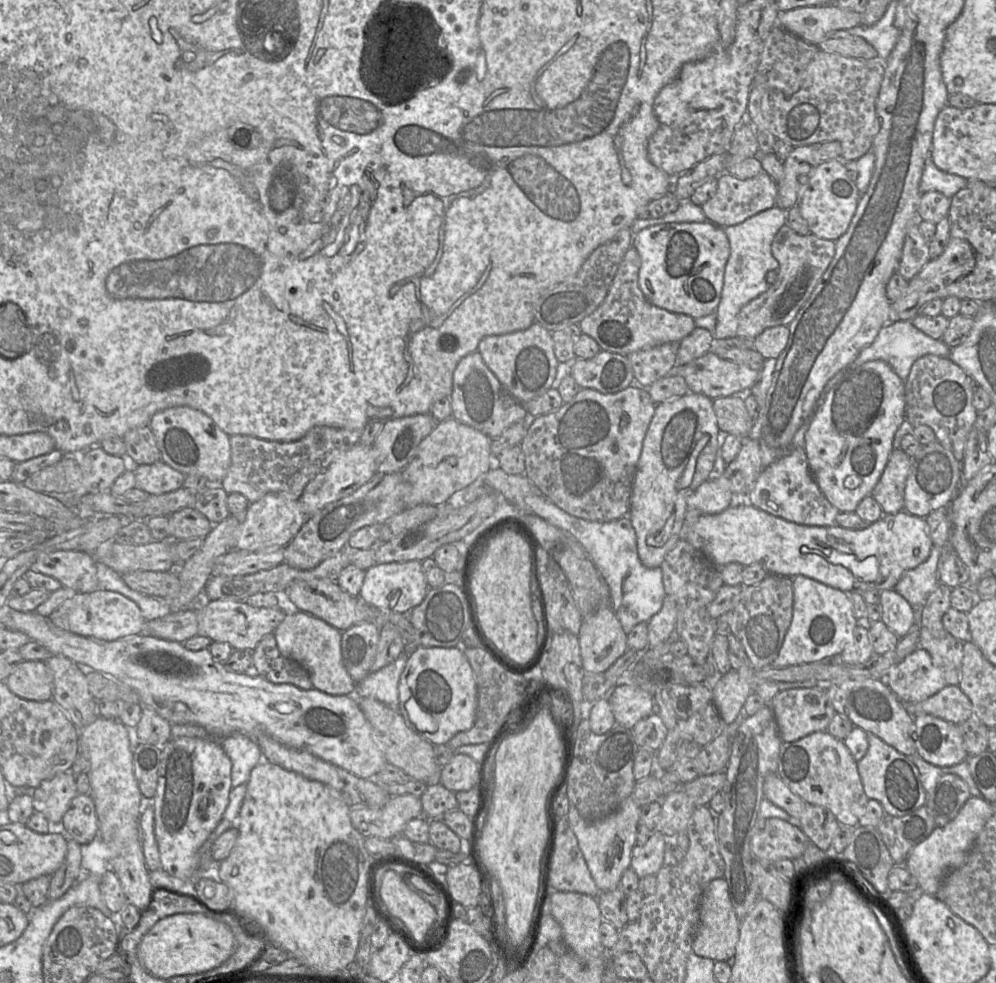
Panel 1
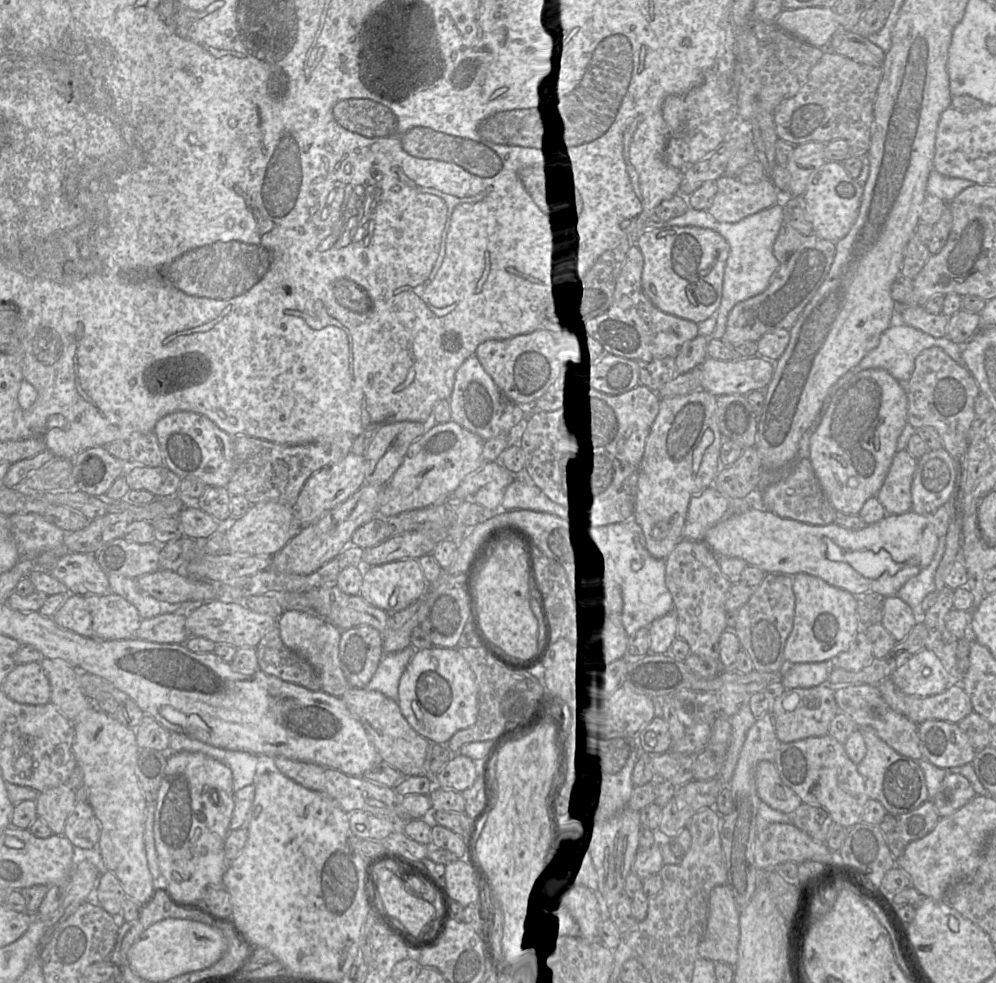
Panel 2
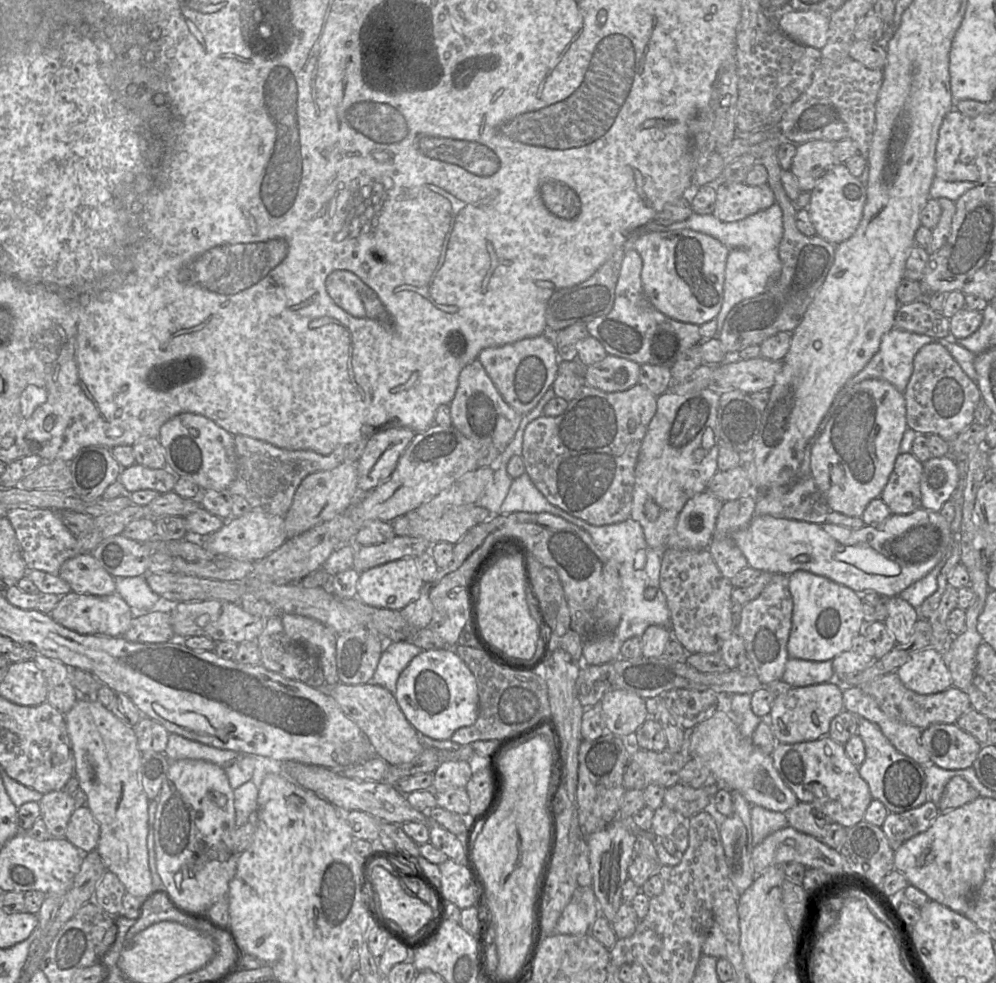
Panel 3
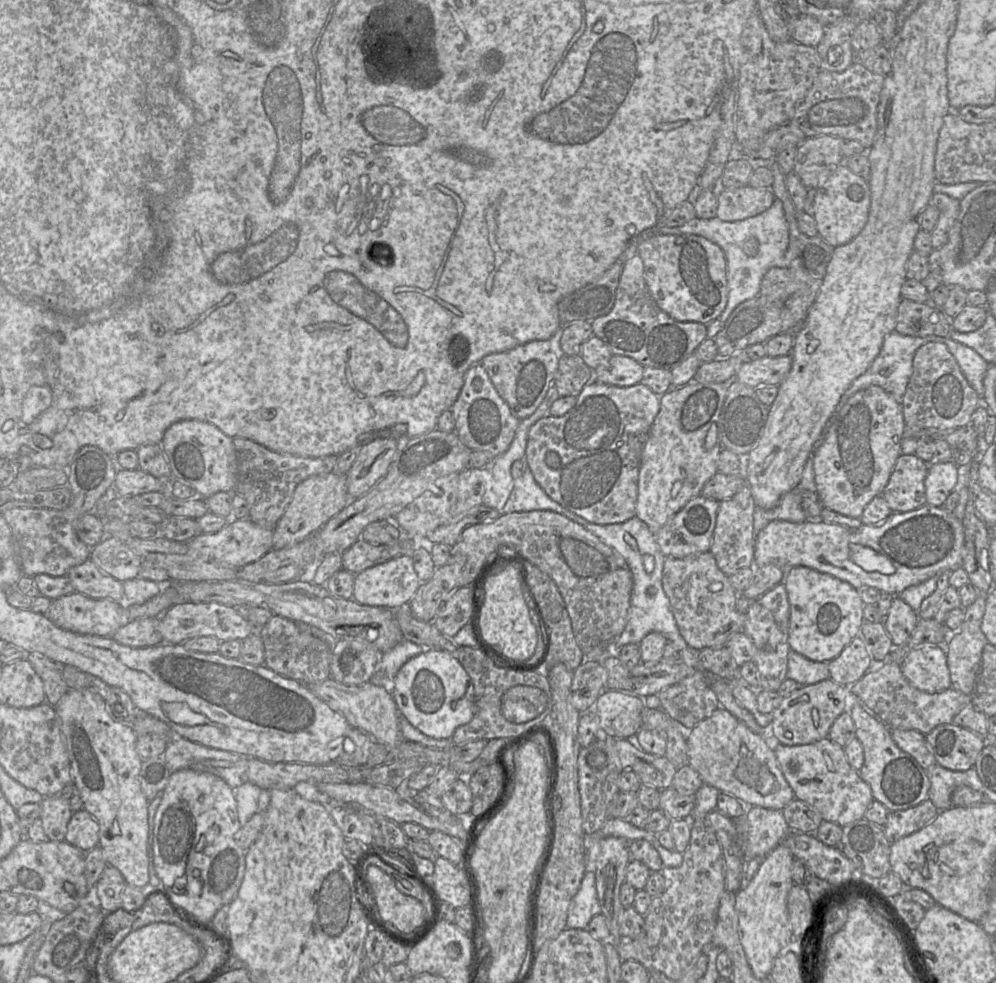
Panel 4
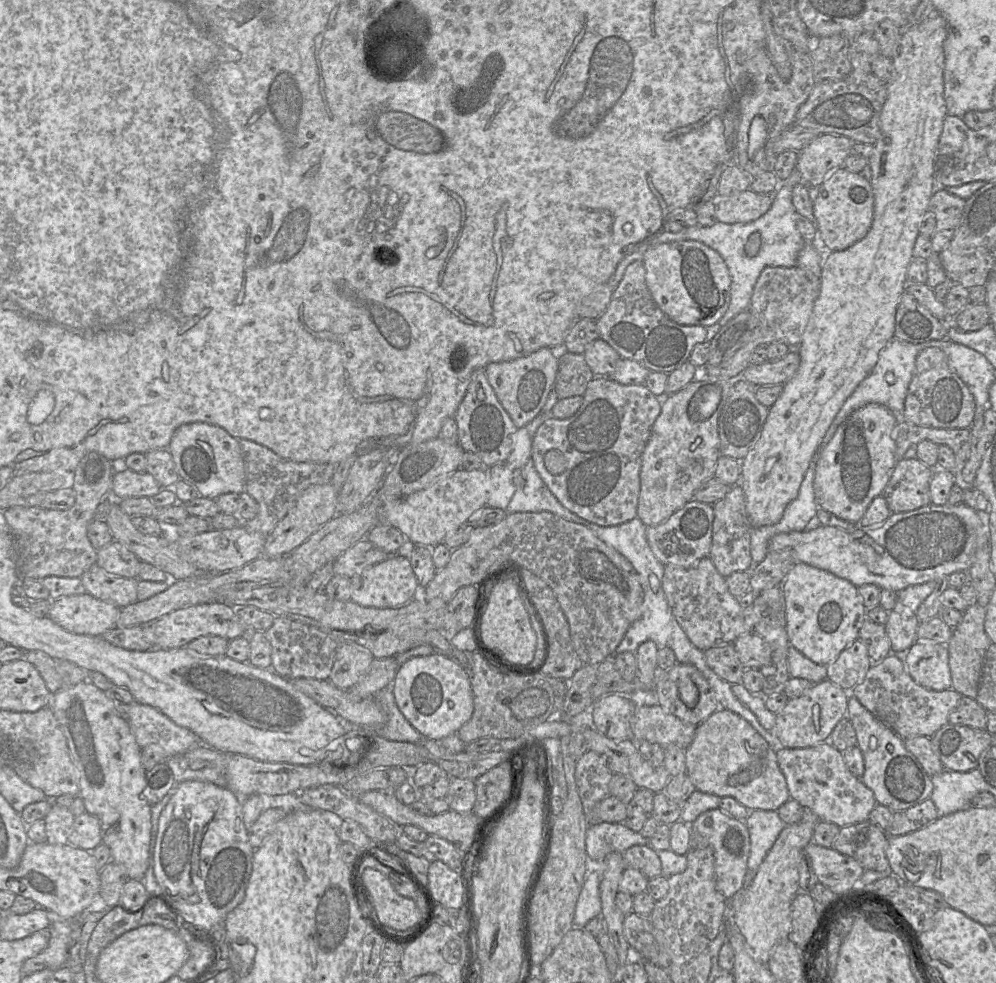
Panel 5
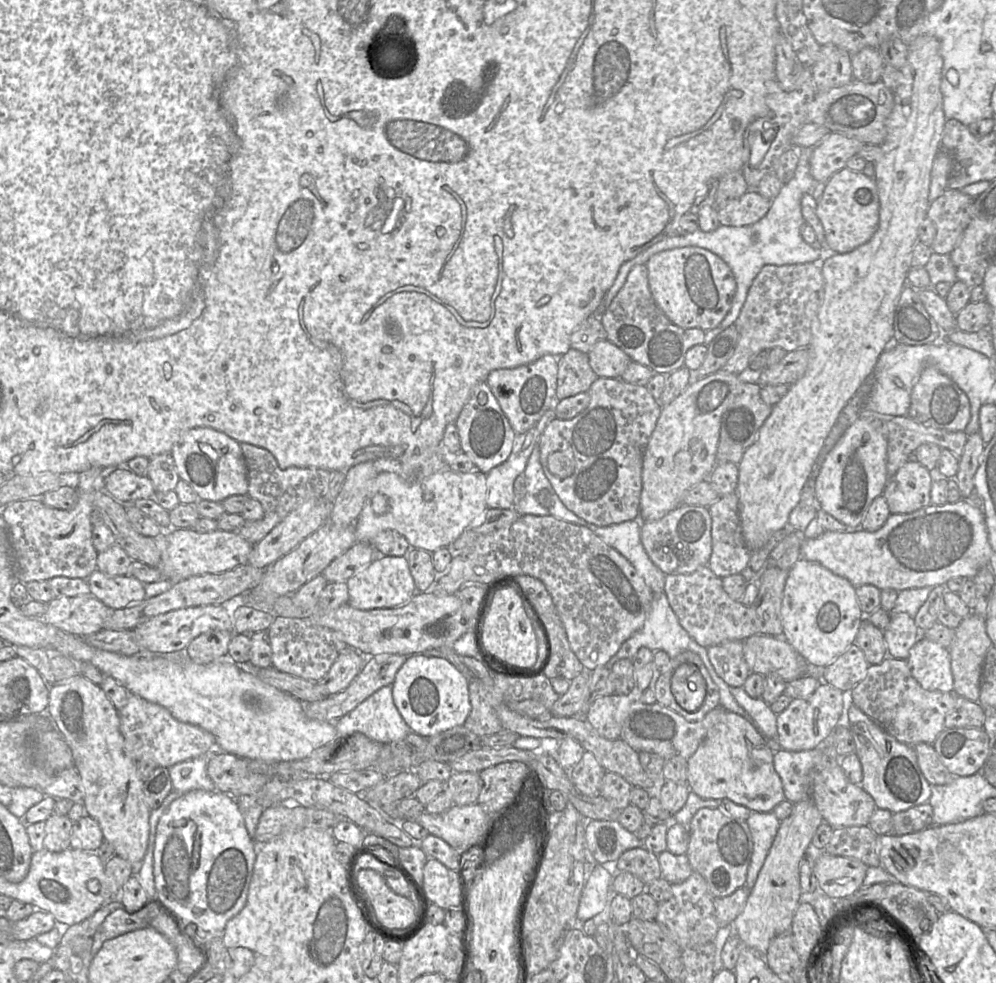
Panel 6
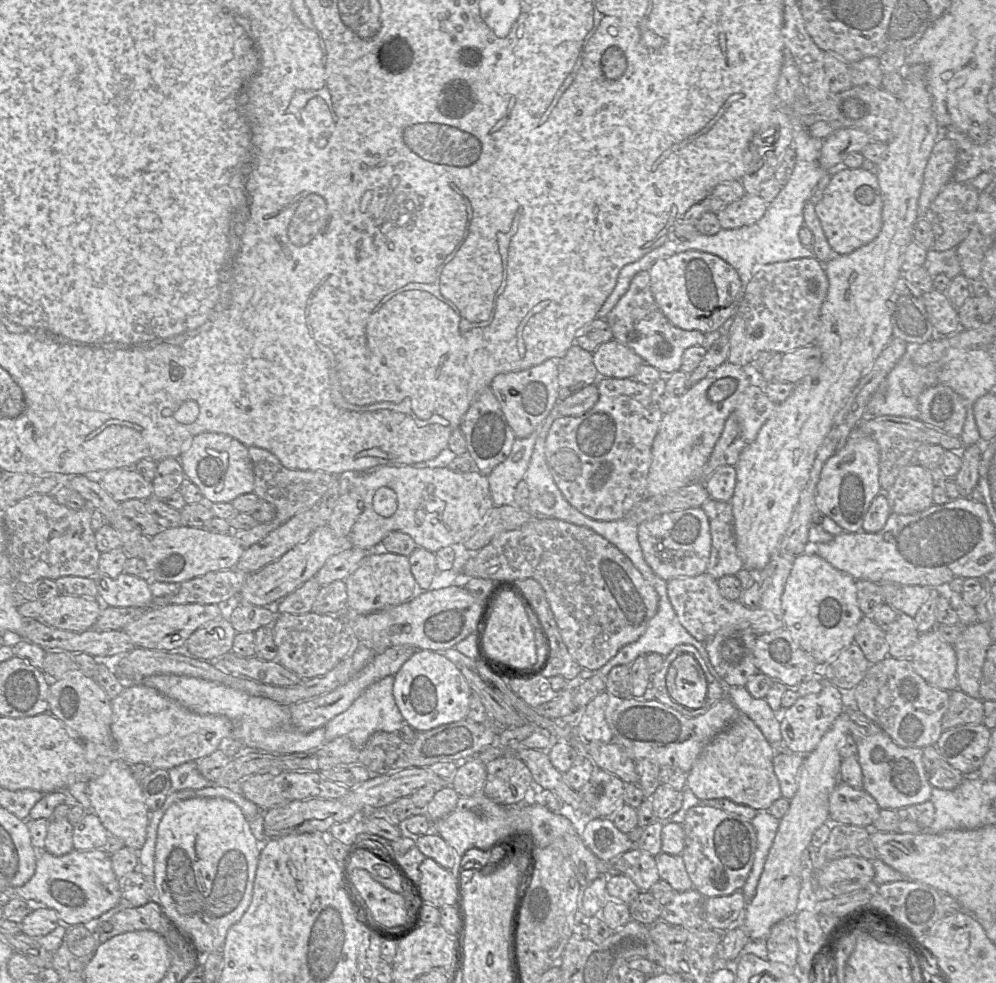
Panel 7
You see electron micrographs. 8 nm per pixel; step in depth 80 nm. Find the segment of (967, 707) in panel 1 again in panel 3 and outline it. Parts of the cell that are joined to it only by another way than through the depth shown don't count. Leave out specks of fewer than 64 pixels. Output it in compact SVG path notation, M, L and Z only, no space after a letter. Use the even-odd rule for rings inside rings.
M896 672L882 675L868 685L858 687L862 687L867 694L871 695L888 717L922 730L937 723L953 724L972 708L968 694L955 686L935 694L919 694L906 688Z

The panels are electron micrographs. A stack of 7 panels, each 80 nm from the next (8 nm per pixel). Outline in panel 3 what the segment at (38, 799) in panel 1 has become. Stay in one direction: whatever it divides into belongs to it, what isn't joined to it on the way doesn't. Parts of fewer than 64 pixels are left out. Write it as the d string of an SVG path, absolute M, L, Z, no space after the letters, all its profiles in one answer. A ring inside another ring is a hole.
M64 790L43 794L39 801L40 818L51 838L65 837L69 819L75 810L75 799Z

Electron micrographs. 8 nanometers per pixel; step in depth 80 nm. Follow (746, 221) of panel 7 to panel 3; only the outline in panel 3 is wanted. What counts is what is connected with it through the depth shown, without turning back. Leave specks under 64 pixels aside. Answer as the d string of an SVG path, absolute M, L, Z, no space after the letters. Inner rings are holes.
M716 183L716 202L713 215L723 222L742 220L776 202L768 184L750 186L746 183Z

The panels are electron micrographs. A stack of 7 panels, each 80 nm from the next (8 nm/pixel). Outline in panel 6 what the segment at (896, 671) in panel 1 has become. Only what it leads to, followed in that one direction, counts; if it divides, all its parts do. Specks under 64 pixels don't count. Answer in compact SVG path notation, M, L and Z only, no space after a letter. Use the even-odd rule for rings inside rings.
M920 636L910 649L907 663L912 676L929 691L954 692L949 648Z

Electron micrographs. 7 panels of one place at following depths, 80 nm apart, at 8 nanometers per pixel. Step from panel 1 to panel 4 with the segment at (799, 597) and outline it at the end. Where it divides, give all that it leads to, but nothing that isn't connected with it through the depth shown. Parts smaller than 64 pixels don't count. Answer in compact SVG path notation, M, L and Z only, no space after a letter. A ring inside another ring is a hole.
M805 566L788 569L784 584L790 605L789 647L791 650L816 662L830 662L840 655L853 638L860 635L864 623L864 603L860 591L852 585Z

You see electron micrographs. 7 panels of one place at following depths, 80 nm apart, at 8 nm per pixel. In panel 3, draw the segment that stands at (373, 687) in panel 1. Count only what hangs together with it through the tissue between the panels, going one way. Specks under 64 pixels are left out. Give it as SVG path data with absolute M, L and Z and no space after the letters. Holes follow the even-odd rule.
M410 640L387 642L370 682L386 688L395 696L401 672L421 651Z

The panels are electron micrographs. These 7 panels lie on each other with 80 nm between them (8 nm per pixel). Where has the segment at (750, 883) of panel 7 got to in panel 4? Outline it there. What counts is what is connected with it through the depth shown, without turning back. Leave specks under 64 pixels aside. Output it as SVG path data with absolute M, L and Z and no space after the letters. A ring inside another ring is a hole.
M750 806L746 819L745 863L752 858L764 858L792 832L781 810Z

